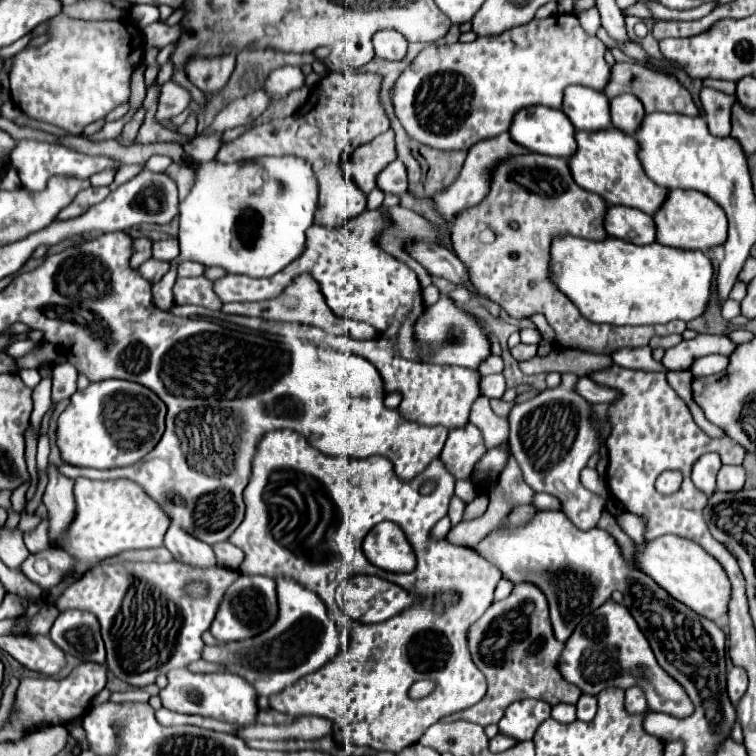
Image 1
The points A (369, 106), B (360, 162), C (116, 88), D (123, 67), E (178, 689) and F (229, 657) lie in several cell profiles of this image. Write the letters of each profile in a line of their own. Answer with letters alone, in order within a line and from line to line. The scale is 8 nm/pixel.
A
B
C D
E
F

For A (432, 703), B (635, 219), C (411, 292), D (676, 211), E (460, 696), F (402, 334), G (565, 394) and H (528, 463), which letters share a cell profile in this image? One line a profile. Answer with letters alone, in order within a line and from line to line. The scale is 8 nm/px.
A E
B
C F
D
G H

